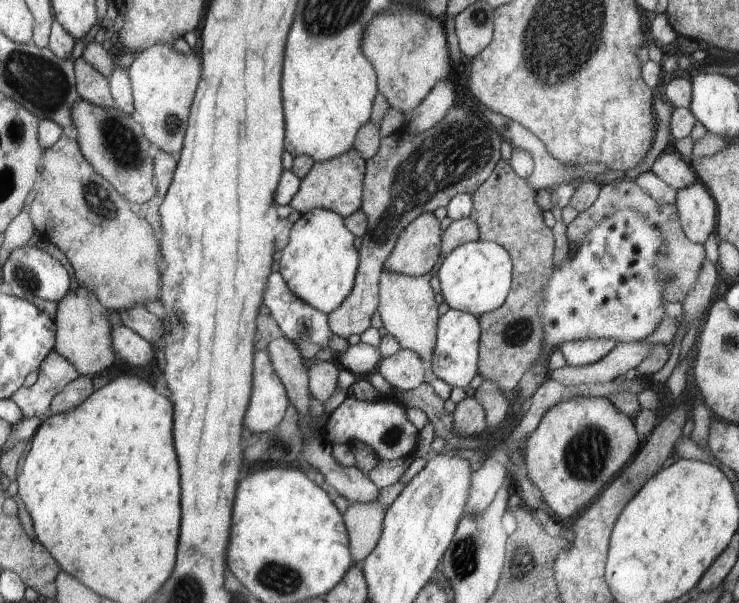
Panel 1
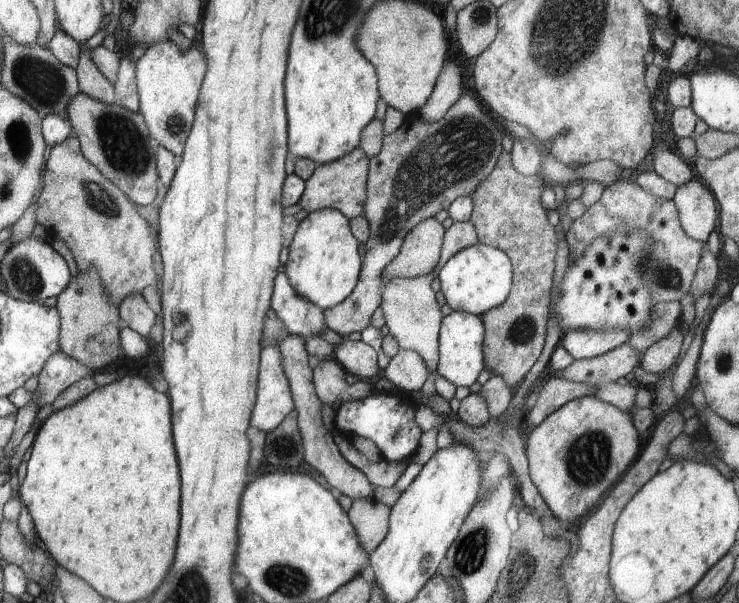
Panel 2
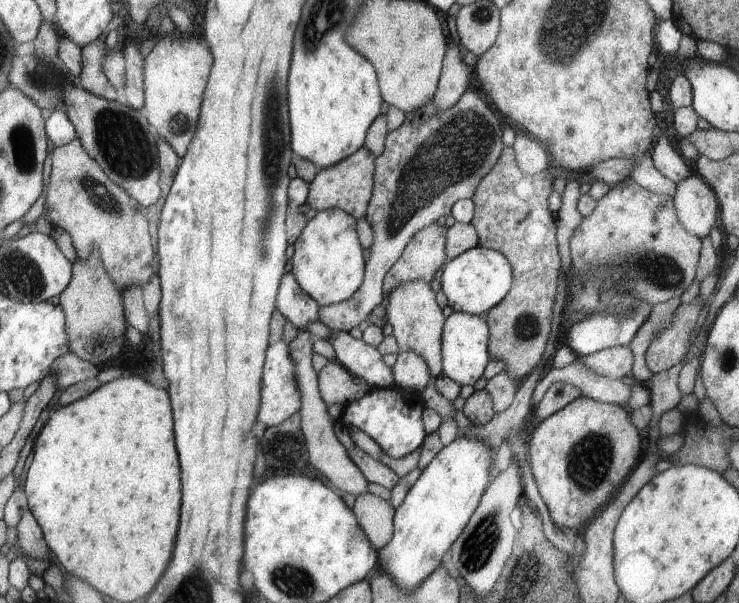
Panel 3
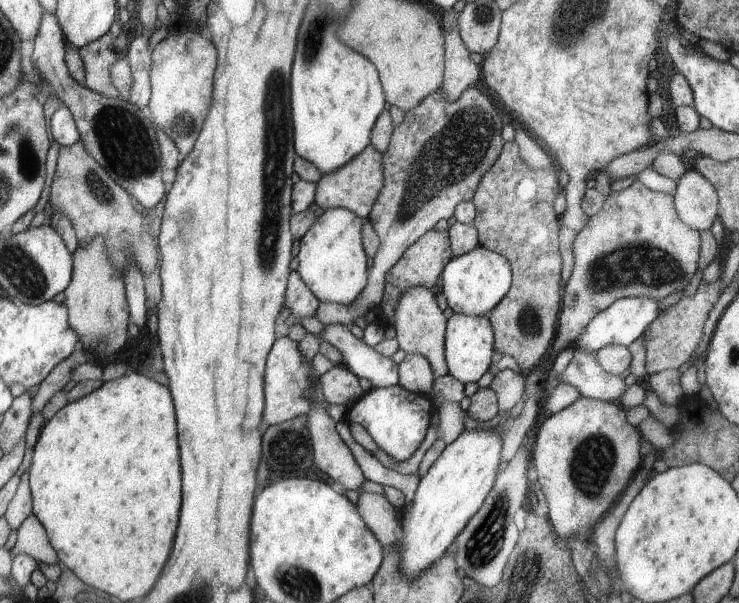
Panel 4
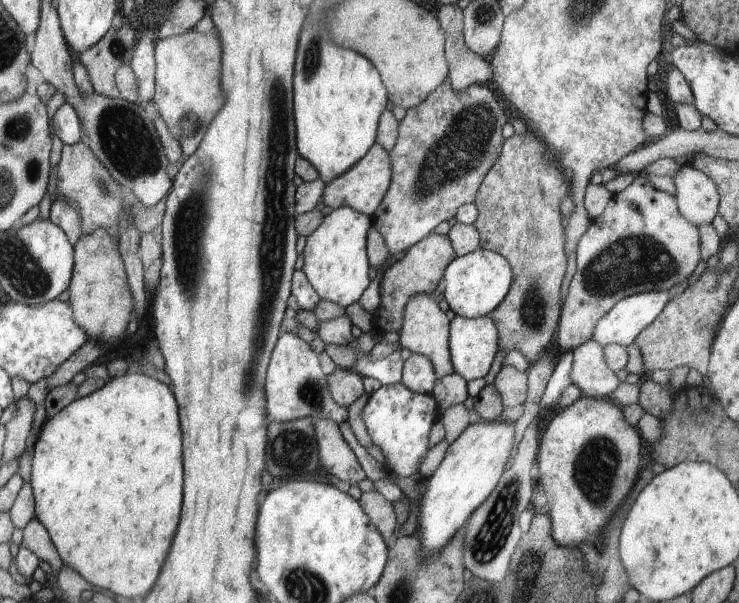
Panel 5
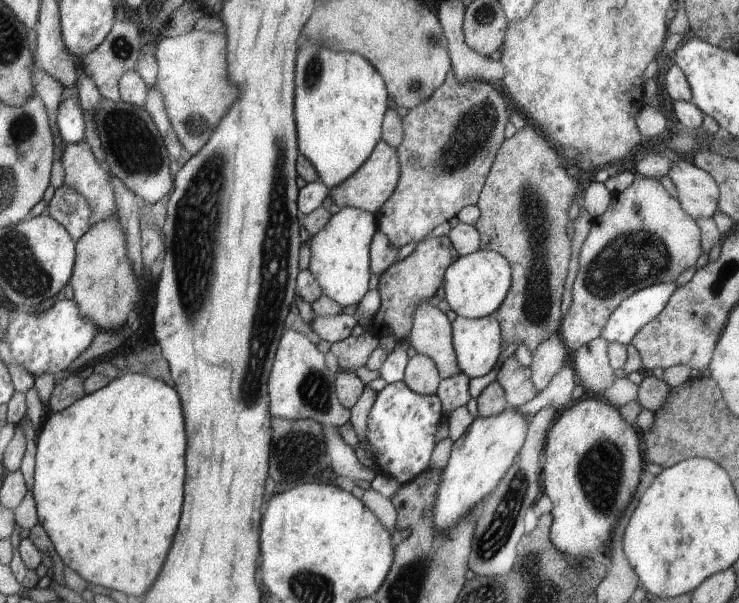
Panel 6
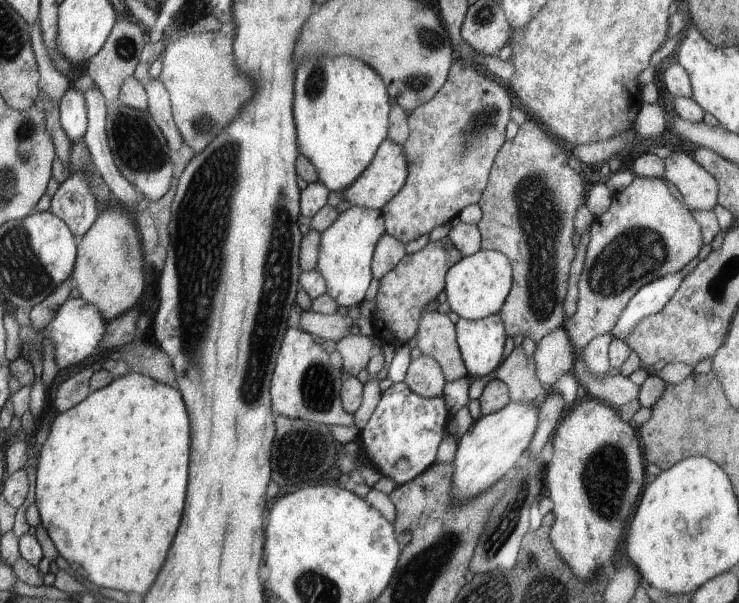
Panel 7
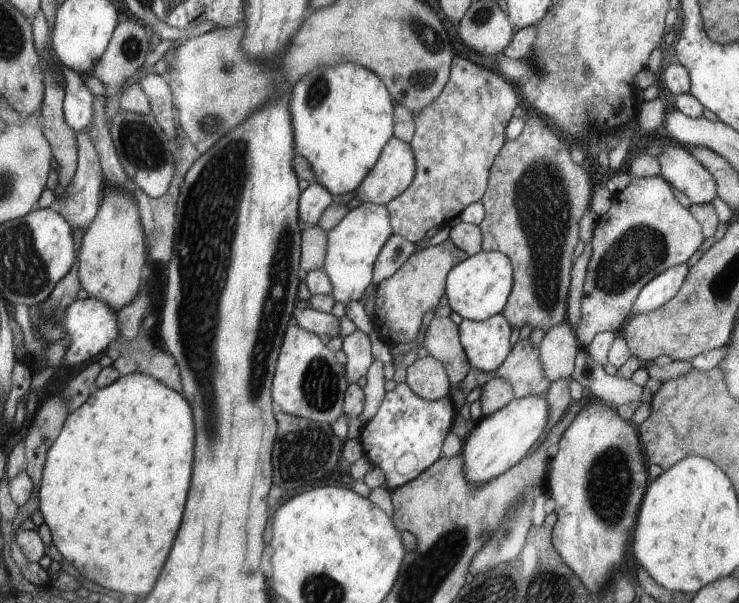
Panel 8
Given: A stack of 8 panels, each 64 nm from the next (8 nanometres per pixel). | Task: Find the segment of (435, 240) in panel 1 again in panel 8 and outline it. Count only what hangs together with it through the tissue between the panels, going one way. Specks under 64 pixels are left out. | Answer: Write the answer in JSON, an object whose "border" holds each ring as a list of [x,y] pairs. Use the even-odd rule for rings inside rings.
{"border":[[[447,237],[440,244],[413,251],[409,258],[391,274],[375,285],[374,295],[370,305],[374,307],[372,326],[379,337],[389,346],[410,343],[421,328],[421,318],[427,308],[437,306],[443,286],[446,286],[446,275],[451,268],[467,258],[467,254],[459,249]]]}

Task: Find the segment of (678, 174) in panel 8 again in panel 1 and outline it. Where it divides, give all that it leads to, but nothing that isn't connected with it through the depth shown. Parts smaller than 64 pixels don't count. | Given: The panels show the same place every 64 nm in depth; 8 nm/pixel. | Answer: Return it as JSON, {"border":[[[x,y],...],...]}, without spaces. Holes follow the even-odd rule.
{"border":[[[700,182],[676,191],[675,205],[683,232],[689,240],[703,244],[713,230],[715,206],[709,192]]]}

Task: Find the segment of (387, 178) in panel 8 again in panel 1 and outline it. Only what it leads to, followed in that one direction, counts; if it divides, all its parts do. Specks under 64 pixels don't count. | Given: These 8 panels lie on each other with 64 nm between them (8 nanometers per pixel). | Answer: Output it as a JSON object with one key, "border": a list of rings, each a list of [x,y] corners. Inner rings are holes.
{"border":[[[354,147],[331,160],[314,162],[311,170],[300,178],[299,190],[289,200],[288,205],[291,210],[301,215],[313,209],[327,209],[341,217],[351,216],[362,204],[362,180],[365,178],[365,172],[365,161]]]}

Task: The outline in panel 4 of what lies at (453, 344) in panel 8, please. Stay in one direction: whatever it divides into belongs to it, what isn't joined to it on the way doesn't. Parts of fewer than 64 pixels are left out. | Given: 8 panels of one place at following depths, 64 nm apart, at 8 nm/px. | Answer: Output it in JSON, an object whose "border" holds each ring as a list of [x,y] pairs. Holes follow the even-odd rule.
{"border":[[[416,285],[408,287],[398,297],[391,318],[392,327],[395,329],[395,339],[398,348],[405,353],[416,353],[426,358],[433,370],[434,378],[446,375],[445,352],[443,351],[443,330],[445,329],[445,316],[435,304],[431,290]]]}

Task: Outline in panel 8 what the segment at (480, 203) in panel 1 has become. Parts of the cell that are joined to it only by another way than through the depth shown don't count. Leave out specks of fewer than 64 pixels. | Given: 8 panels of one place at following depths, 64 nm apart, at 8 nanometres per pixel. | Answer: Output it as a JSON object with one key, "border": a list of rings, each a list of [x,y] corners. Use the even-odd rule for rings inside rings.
{"border":[[[534,116],[527,118],[523,130],[521,130],[515,139],[507,140],[498,152],[497,158],[490,170],[486,194],[480,199],[484,210],[484,217],[478,224],[478,227],[482,234],[480,244],[482,250],[487,251],[490,249],[503,253],[505,256],[509,257],[510,263],[513,265],[513,286],[511,287],[506,306],[503,307],[503,310],[500,312],[506,317],[507,324],[511,326],[511,329],[521,328],[521,326],[531,326],[532,329],[539,328],[539,330],[543,330],[544,333],[549,330],[551,326],[559,324],[561,320],[566,318],[566,298],[569,295],[569,268],[571,268],[571,260],[573,260],[571,252],[573,252],[573,248],[575,248],[575,244],[577,244],[577,220],[579,220],[581,214],[584,214],[583,210],[589,208],[589,192],[591,192],[591,186],[589,186],[589,176],[587,176],[587,172],[583,170],[582,166],[575,166],[575,164],[573,164],[573,160],[569,158],[567,146],[565,146],[539,118],[535,118]]]}

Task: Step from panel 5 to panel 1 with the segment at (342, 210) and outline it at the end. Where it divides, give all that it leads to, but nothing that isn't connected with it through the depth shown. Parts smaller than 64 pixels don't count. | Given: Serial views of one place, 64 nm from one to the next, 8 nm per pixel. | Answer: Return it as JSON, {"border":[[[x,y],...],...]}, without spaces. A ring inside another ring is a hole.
{"border":[[[313,209],[291,223],[287,244],[279,252],[278,272],[287,288],[305,304],[325,314],[339,307],[354,288],[353,276],[358,274],[359,258],[351,233],[338,213]]]}

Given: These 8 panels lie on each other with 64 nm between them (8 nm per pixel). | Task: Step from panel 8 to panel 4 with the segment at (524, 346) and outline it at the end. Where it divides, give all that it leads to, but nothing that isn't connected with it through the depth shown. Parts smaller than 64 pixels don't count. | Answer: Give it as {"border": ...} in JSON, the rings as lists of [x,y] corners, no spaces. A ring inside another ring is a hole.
{"border":[[[504,369],[497,372],[488,388],[497,396],[498,411],[511,409],[524,392],[525,374]]]}

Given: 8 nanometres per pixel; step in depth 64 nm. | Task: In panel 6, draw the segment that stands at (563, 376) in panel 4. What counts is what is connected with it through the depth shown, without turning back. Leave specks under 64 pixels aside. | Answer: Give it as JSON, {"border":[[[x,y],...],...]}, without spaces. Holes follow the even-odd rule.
{"border":[[[595,337],[570,353],[570,364],[576,382],[581,383],[591,394],[599,396],[613,380],[613,369],[609,366],[607,340]]]}

